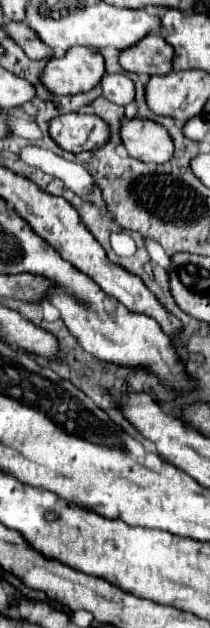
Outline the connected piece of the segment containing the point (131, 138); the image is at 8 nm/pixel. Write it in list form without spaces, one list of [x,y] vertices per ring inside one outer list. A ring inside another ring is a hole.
[[[120,119],[120,139],[128,155],[144,163],[166,163],[174,153],[174,143],[166,129],[148,119]]]

